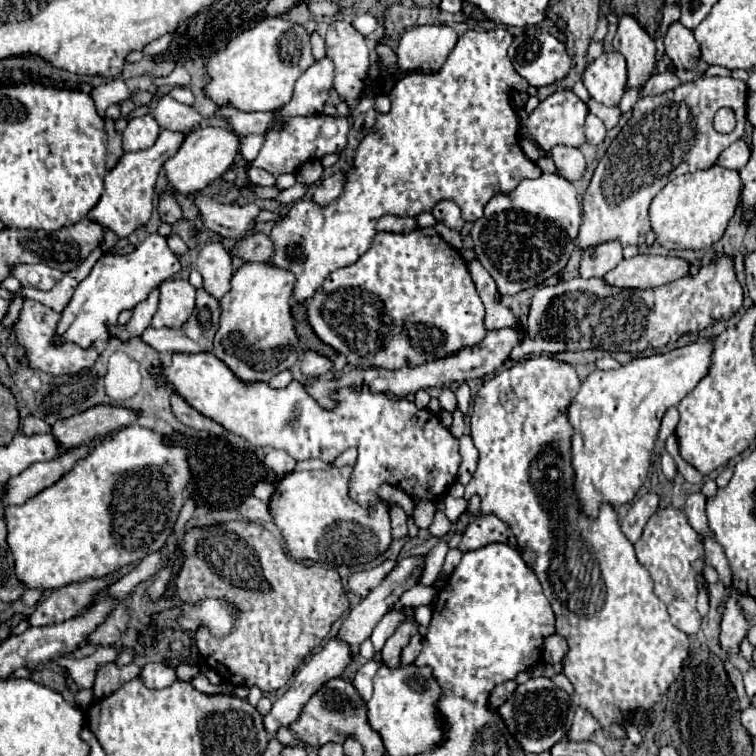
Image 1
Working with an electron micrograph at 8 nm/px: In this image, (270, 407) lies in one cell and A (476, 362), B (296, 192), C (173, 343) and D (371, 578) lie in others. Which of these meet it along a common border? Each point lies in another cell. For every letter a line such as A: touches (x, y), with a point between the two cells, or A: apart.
A: touches (345, 386)
B: apart
C: touches (192, 353)
D: apart

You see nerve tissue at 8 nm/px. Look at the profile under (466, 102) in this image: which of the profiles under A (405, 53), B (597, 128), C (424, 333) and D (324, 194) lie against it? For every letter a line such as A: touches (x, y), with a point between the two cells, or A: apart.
A: touches (439, 68)
B: apart
C: touches (343, 267)
D: touches (334, 199)

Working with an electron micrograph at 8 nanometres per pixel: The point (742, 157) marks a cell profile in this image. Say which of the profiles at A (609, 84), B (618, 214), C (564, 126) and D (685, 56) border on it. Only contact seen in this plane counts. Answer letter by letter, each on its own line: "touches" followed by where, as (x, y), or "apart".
A: apart
B: touches (725, 149)
C: apart
D: apart

